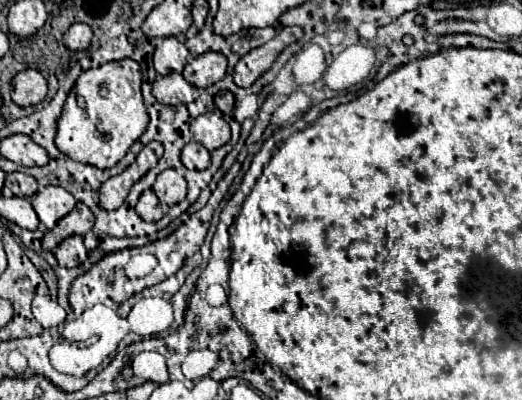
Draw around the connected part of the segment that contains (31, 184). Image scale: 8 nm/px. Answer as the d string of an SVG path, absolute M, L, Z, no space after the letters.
M18 172L16 180L18 180L18 186L20 186L20 196L30 198L30 196L34 196L38 192L38 184L36 184L36 180L32 176L26 176L26 174Z

